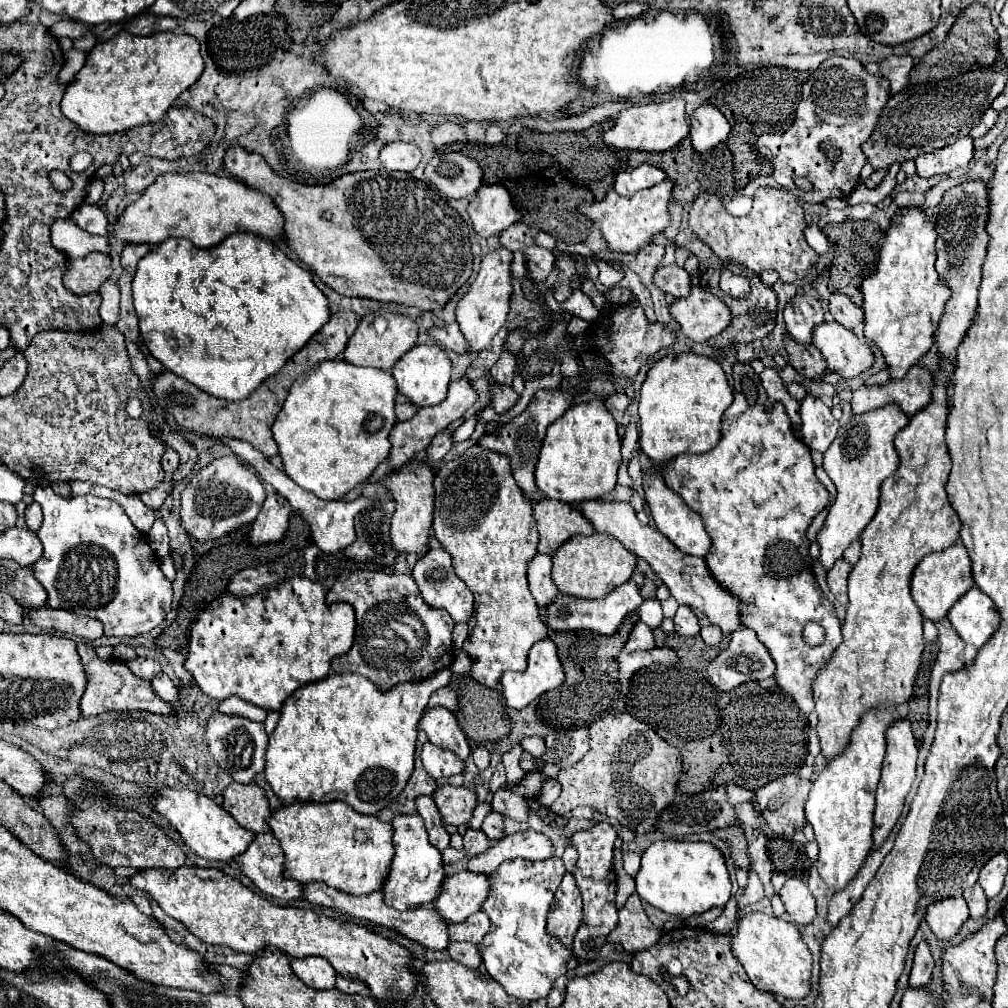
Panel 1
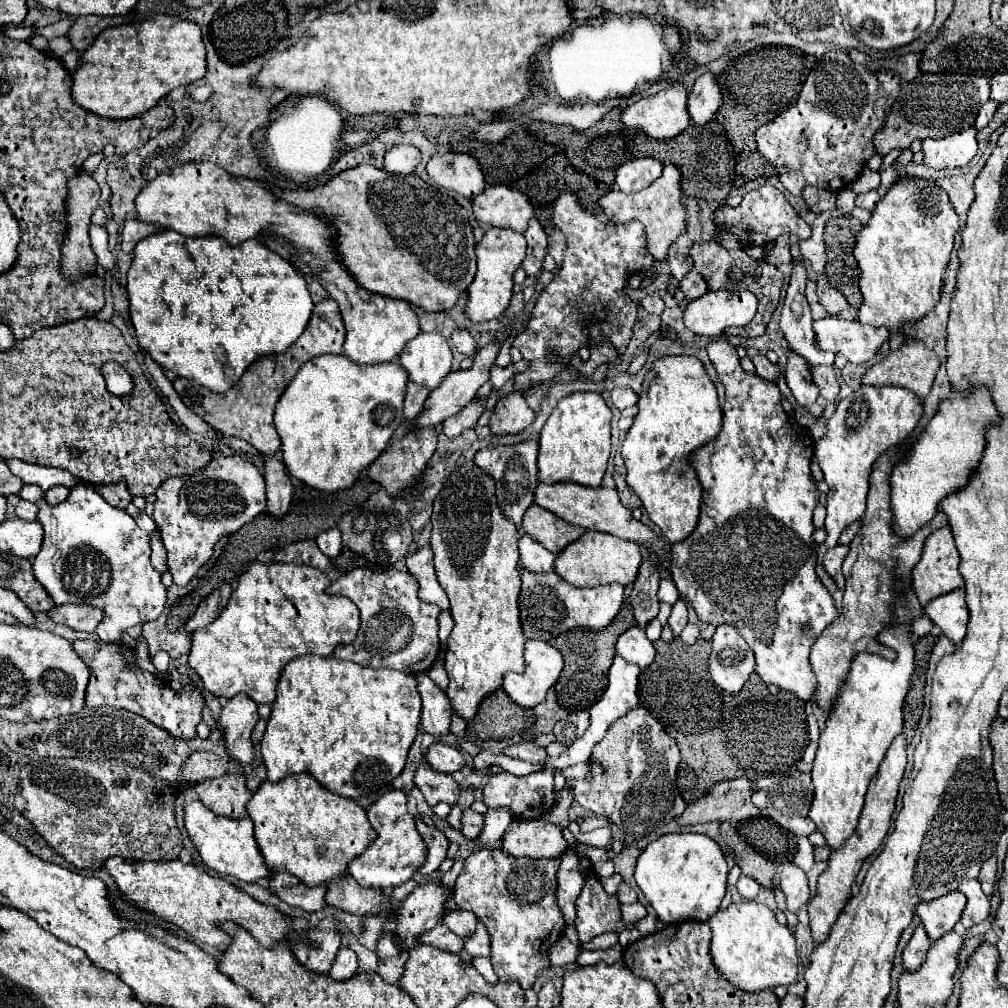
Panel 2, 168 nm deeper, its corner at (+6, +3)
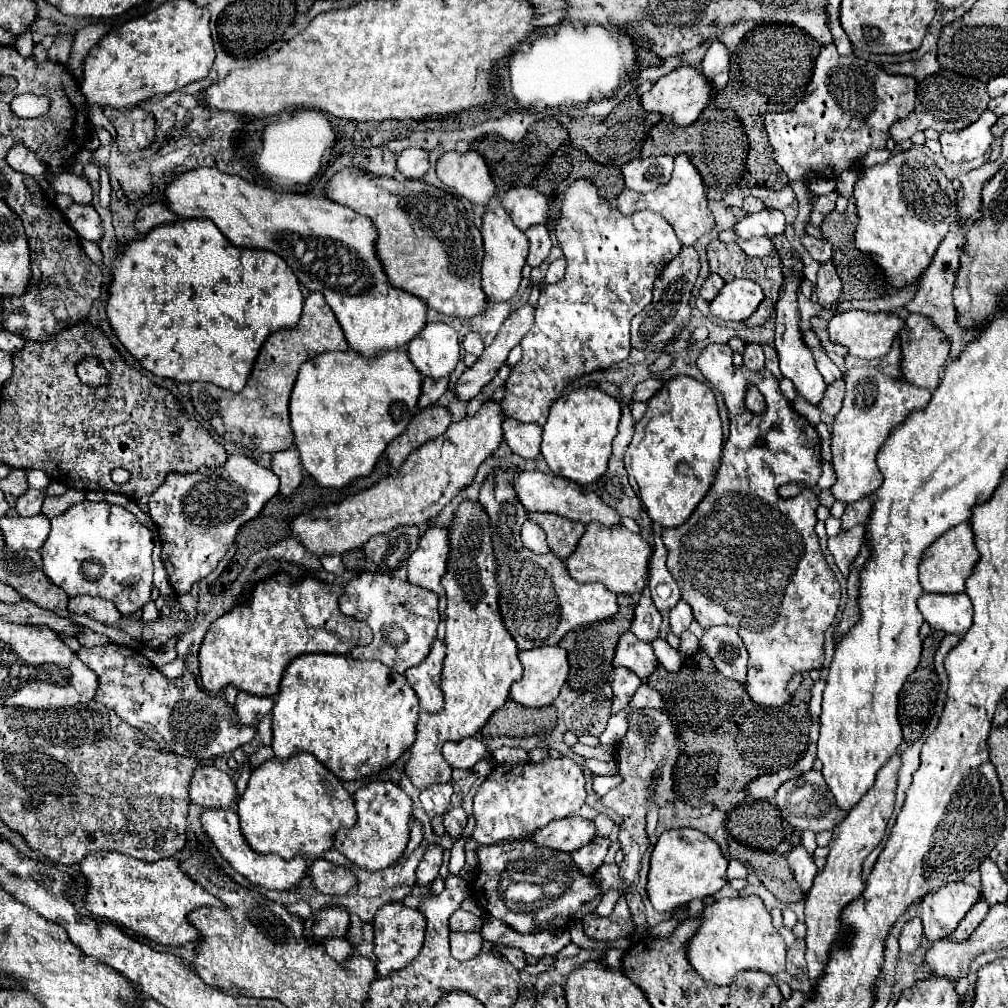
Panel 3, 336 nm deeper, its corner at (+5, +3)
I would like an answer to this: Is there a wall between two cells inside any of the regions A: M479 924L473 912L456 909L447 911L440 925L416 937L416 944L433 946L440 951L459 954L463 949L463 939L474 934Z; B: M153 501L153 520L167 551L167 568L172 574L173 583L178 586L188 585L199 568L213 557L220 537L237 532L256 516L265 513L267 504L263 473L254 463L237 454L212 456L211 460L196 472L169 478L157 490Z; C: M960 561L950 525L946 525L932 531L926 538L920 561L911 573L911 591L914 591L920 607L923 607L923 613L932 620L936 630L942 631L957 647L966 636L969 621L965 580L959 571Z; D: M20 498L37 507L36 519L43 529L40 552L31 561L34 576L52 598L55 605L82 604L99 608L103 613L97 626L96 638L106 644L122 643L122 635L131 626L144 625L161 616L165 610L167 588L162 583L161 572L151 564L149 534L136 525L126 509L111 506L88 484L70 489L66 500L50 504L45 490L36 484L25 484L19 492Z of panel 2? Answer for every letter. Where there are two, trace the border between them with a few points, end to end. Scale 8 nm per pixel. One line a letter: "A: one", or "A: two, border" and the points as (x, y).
A: two, border (442, 923), (452, 931), (462, 939)
B: one
C: two, border (964, 587), (957, 587), (938, 595), (923, 607)
D: one

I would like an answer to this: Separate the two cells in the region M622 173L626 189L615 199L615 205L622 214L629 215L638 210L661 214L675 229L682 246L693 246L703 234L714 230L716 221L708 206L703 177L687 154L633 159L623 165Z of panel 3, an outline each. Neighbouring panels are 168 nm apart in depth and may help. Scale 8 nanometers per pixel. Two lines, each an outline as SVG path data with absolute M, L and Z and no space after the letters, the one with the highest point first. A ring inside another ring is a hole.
M669 154L630 160L622 169L626 189L646 193L669 183L674 161L675 157Z
M680 154L675 157L674 169L669 183L659 185L656 190L646 193L635 192L635 190L625 189L623 193L615 199L615 205L622 214L629 215L638 210L652 210L657 212L673 226L677 238L682 246L693 246L698 238L703 234L714 230L716 225L714 214L708 206L707 189L703 182L701 173L693 166L687 154Z

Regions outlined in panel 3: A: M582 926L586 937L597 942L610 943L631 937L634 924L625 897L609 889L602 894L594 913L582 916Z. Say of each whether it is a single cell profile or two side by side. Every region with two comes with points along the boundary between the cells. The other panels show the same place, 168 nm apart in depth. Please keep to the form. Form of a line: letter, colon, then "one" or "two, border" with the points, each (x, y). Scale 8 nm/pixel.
A: two, border (621, 897), (614, 903), (609, 915), (603, 916), (593, 913)

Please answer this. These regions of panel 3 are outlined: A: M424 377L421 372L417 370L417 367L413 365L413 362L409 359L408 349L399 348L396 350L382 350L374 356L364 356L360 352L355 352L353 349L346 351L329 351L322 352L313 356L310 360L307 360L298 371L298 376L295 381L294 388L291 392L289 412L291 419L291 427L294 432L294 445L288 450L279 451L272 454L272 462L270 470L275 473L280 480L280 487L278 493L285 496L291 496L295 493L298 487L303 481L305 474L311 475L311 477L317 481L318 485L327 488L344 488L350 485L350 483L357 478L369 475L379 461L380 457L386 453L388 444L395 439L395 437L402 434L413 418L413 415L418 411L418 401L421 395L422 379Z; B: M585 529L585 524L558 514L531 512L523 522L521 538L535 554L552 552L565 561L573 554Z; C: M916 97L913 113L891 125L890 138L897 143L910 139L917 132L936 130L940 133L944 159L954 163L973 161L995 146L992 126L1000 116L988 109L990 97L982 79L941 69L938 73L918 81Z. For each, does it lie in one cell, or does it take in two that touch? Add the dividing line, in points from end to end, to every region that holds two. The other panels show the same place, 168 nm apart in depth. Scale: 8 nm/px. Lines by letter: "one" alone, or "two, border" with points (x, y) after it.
A: two, border (294, 444), (300, 456), (301, 468), (305, 473)
B: two, border (528, 517), (545, 533), (545, 539), (551, 551)
C: two, border (987, 109), (972, 123), (961, 129), (939, 132)

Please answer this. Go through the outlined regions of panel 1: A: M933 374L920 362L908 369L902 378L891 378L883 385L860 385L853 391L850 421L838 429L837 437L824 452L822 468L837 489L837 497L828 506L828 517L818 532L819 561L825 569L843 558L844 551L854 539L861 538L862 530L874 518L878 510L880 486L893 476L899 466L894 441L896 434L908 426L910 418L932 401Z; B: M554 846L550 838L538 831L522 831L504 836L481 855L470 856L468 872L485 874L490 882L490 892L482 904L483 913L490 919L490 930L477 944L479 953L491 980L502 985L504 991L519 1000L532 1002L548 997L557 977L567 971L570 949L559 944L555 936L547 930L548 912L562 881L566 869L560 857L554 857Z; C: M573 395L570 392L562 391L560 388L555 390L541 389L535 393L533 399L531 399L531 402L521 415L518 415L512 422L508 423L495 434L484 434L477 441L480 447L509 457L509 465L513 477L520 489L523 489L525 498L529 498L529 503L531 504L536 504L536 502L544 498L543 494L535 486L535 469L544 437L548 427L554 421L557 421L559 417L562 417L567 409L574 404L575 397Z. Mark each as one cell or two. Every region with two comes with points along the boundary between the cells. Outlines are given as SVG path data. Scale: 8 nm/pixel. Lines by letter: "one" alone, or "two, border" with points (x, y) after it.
A: two, border (853, 415), (866, 412), (877, 406), (883, 406), (889, 402), (895, 402), (910, 417)
B: two, border (552, 856), (542, 860), (528, 860), (521, 857), (507, 859), (486, 875)
C: one

